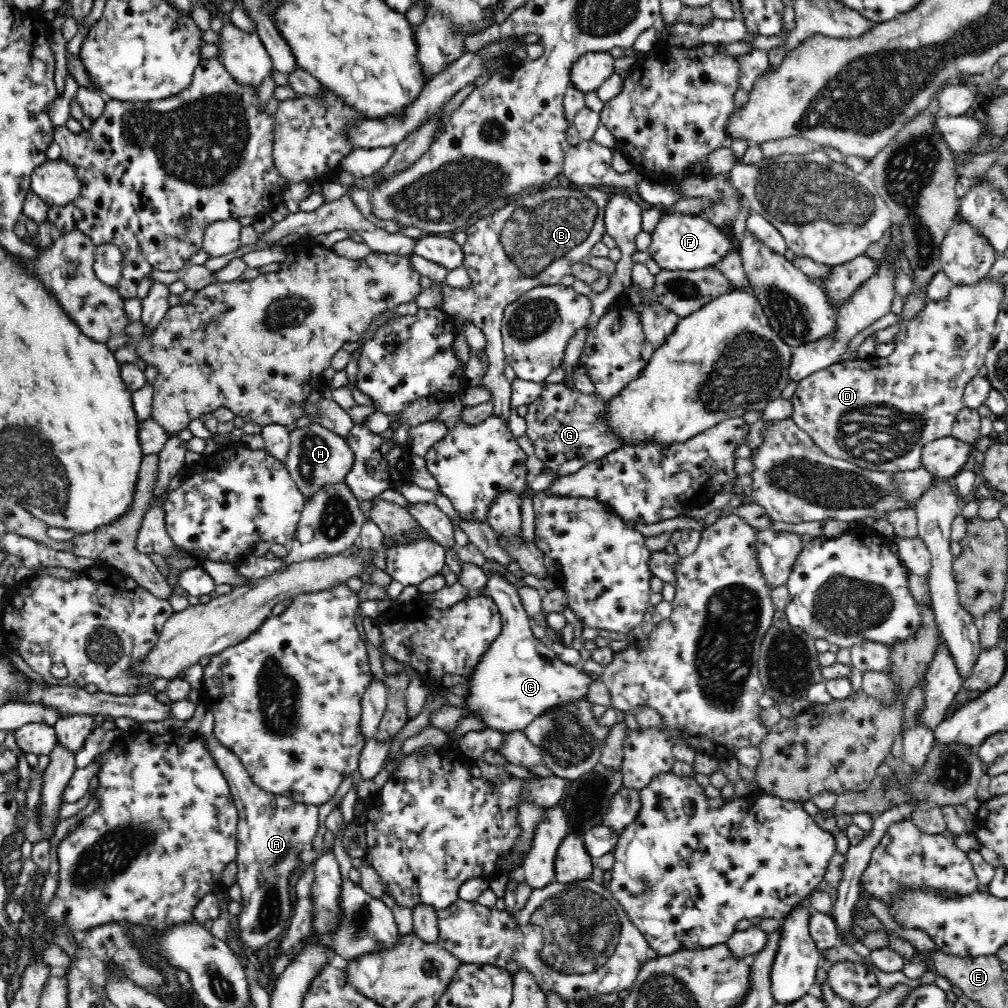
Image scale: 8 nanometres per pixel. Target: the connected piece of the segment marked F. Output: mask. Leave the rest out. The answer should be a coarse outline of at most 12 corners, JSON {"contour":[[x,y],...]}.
{"contour":[[661,214],[648,253],[664,270],[701,271],[738,250],[699,214]]}

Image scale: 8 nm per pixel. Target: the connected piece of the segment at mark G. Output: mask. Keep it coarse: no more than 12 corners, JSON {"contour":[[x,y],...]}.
{"contour":[[544,385],[523,420],[536,457],[566,477],[623,446],[606,400]]}

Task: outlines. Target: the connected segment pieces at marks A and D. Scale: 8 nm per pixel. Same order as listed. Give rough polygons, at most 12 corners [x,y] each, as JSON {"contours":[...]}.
{"contours":[[[200,737],[238,811],[238,938],[249,954],[291,920],[290,876],[318,806],[262,790]],[[999,278],[802,378],[791,419],[862,469],[923,468],[989,351]]]}

